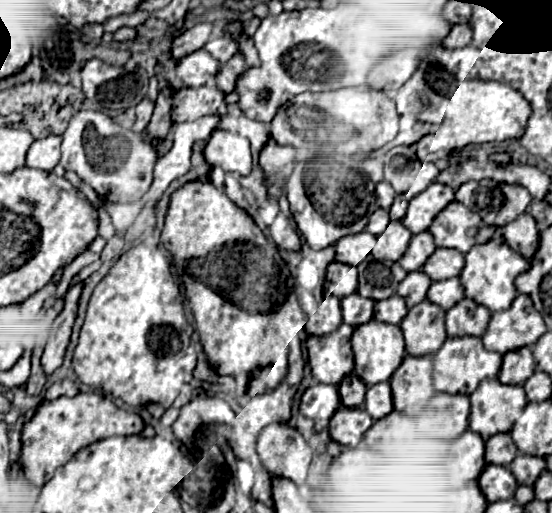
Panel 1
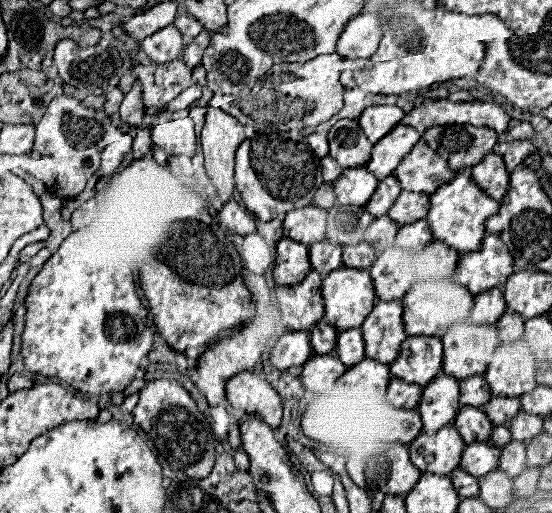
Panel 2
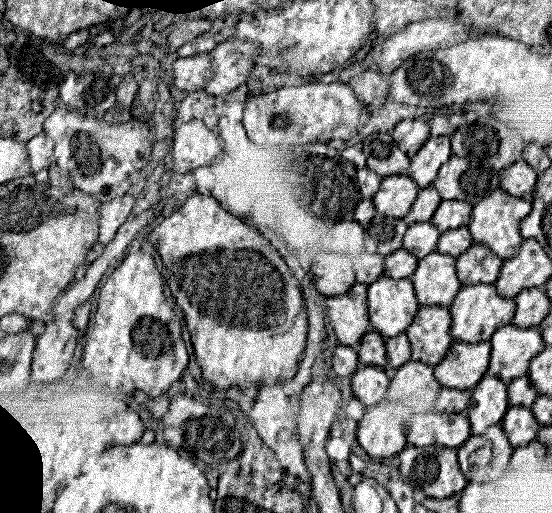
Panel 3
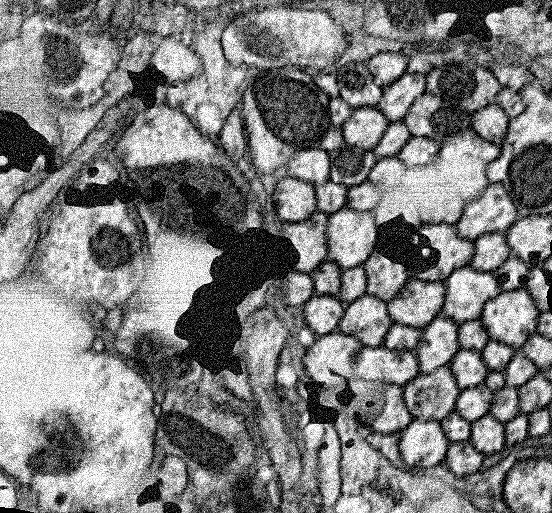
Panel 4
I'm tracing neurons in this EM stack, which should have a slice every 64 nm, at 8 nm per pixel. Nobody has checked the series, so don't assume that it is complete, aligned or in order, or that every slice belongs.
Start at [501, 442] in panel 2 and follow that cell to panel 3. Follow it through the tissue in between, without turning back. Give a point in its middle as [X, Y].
[547, 435]

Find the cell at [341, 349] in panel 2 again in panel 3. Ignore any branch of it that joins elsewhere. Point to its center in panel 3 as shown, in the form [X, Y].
[398, 348]

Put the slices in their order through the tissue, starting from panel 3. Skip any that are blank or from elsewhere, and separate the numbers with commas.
3, 4, 1, 2

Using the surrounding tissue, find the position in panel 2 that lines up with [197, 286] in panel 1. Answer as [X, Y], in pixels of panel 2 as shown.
[148, 269]

